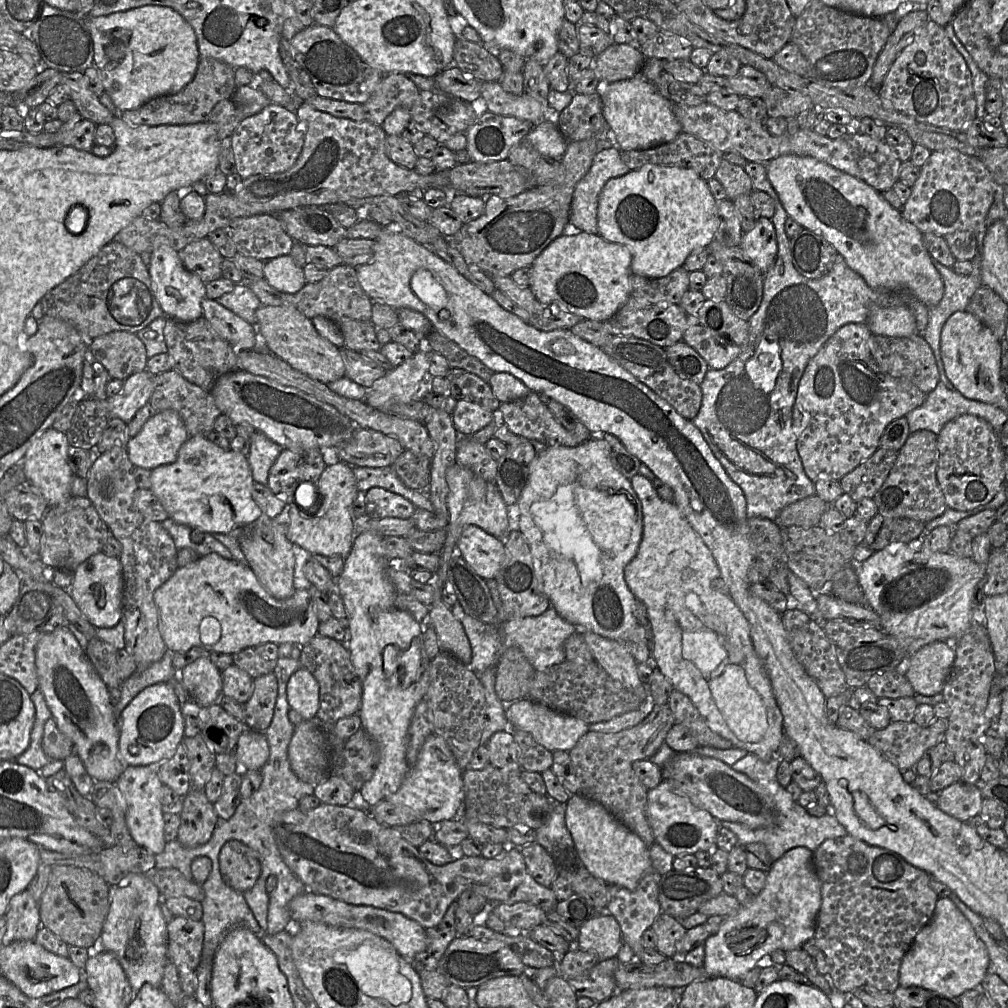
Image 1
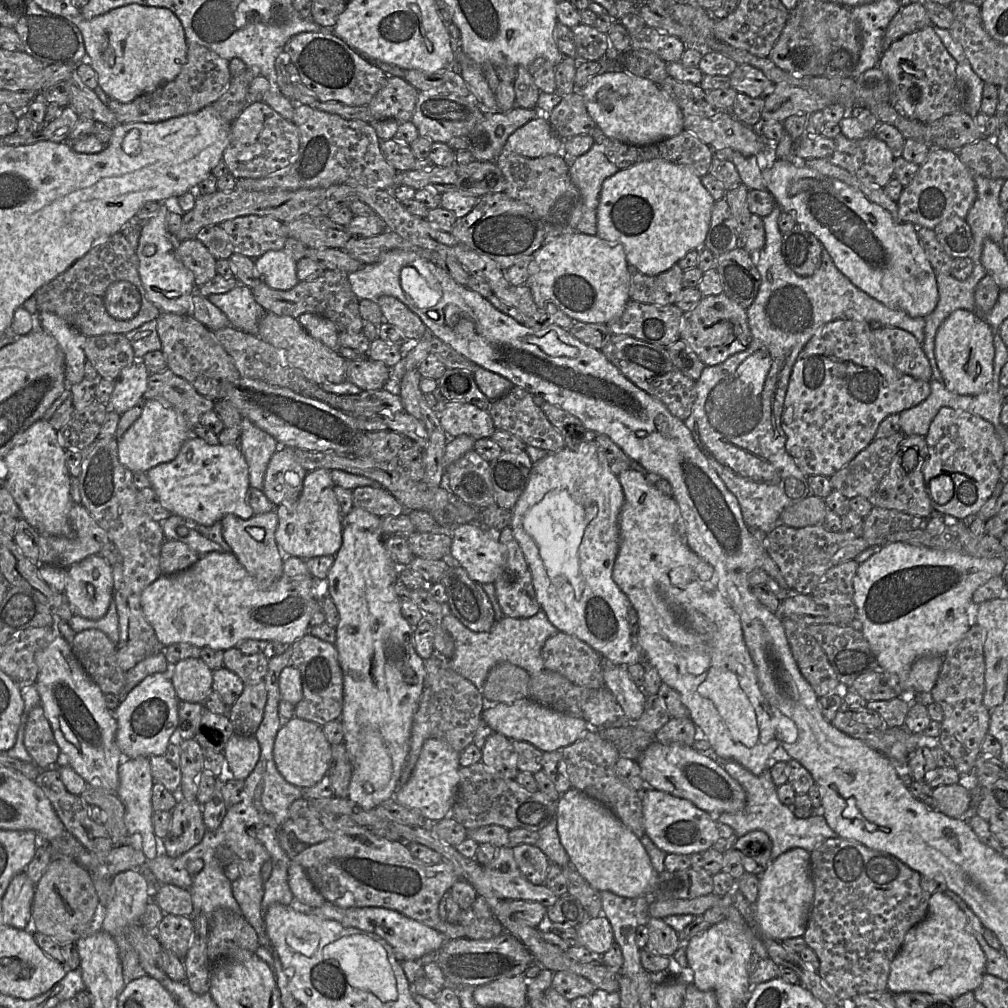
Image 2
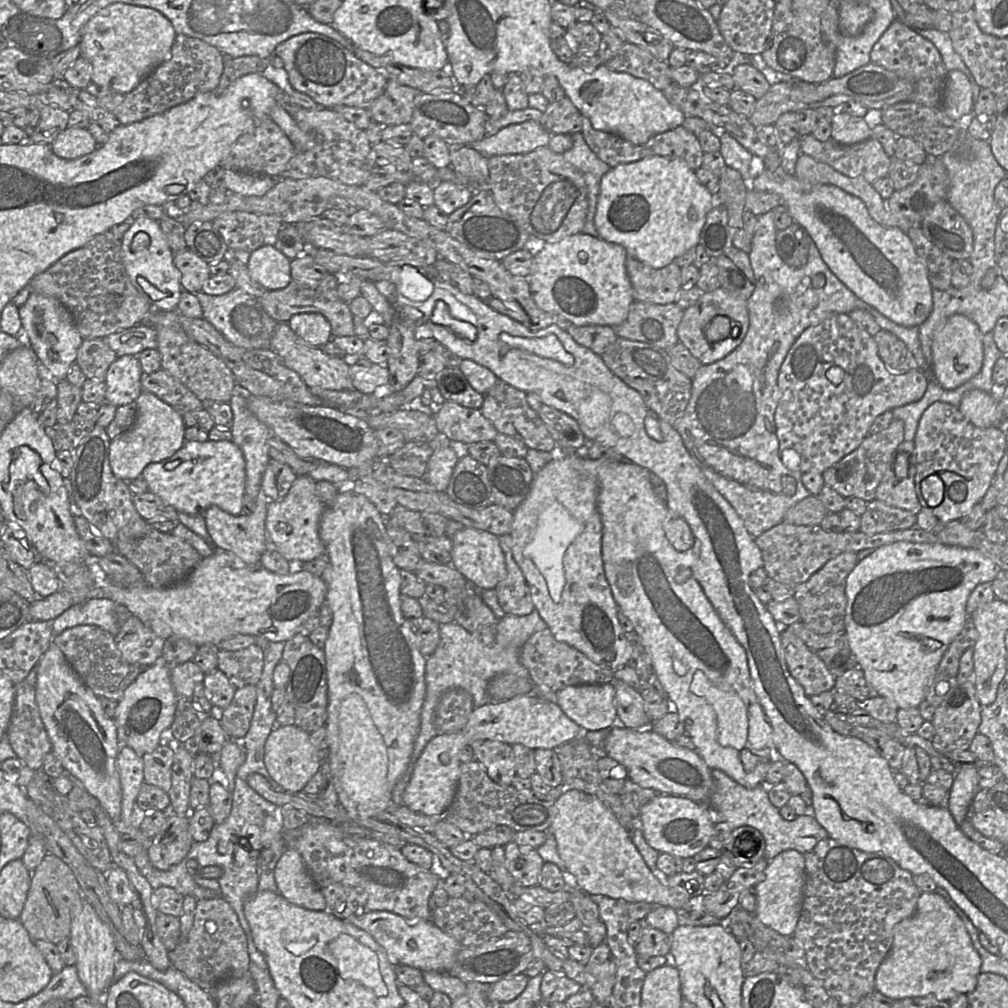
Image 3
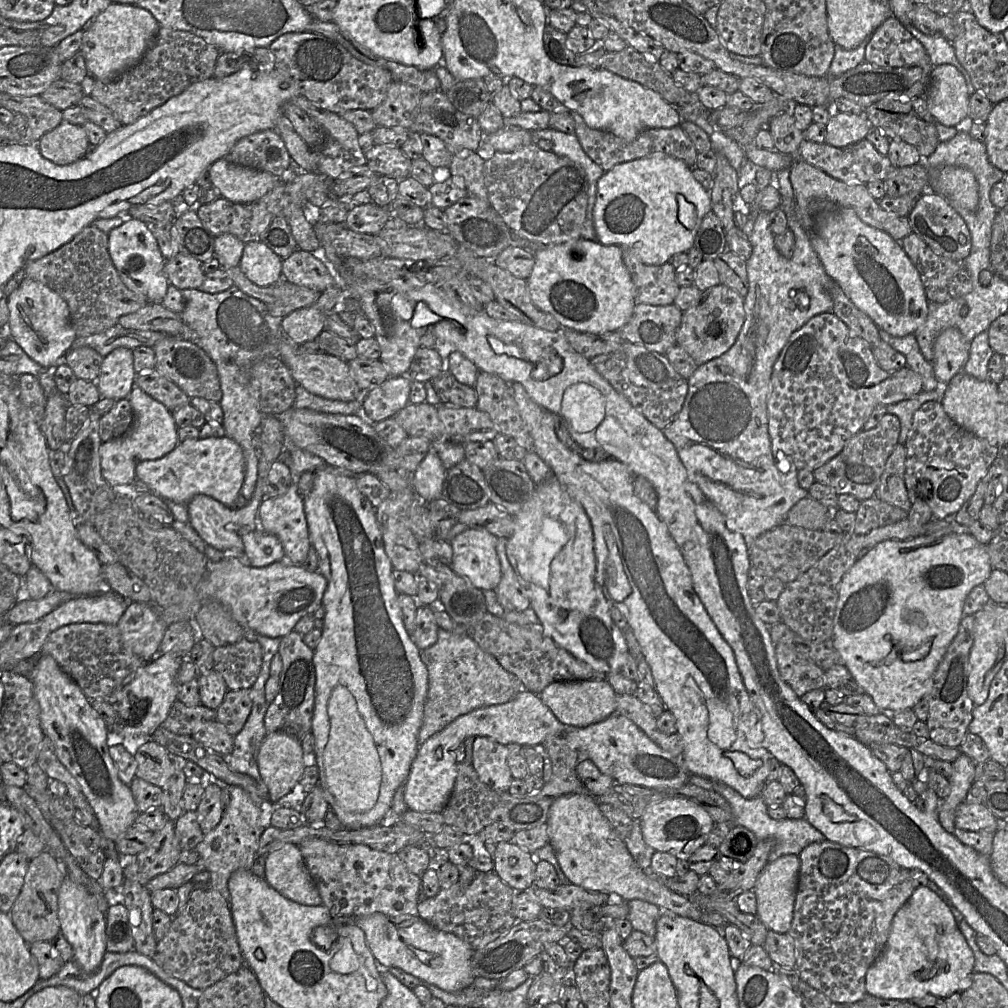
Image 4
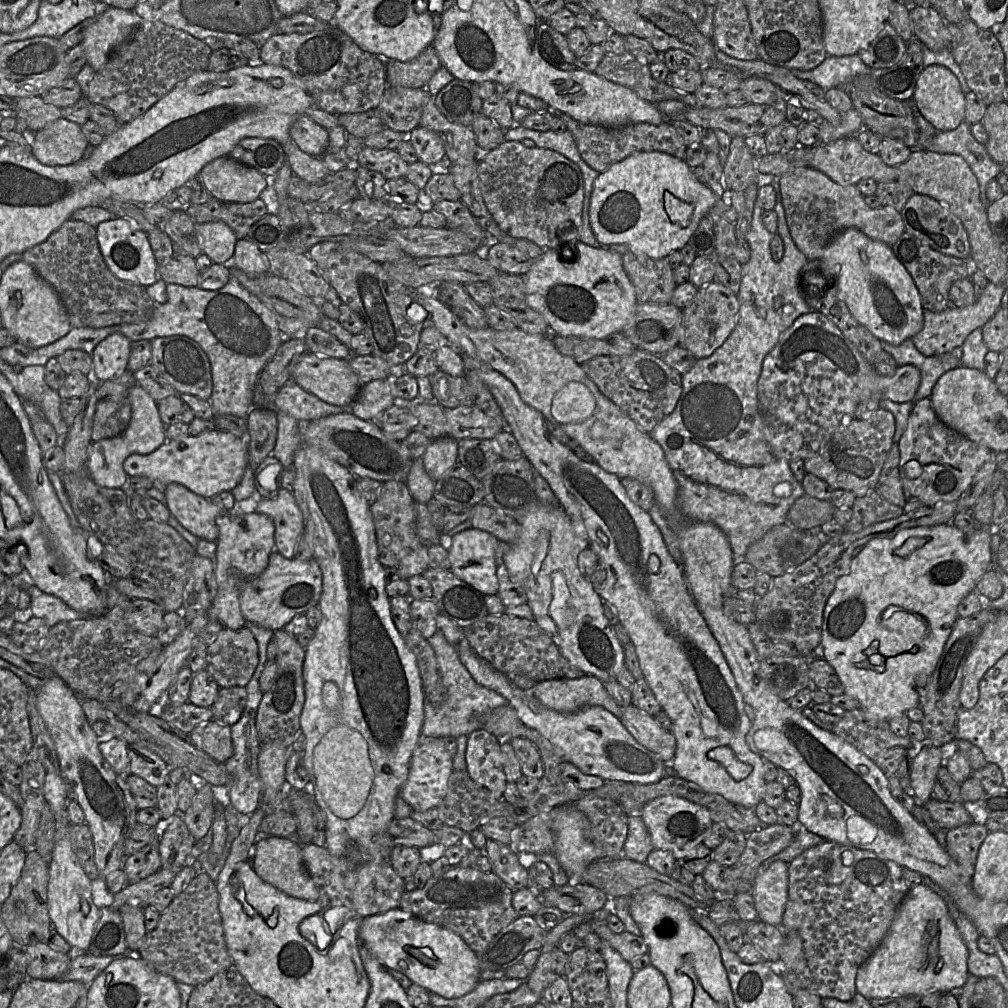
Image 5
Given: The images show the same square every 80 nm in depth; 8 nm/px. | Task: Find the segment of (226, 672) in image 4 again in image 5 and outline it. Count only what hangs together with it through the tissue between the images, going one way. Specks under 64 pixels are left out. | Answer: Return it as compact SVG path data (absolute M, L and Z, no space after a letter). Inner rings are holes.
M248 627L237 630L223 628L217 638L207 646L208 671L220 688L245 687L253 676L259 662L257 642Z

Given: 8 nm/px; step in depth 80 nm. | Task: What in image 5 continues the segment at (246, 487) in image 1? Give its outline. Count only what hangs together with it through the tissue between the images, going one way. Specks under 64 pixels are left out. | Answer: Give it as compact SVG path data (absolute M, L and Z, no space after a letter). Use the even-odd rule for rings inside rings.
M215 429L196 436L175 441L166 441L147 455L128 456L123 468L128 476L146 476L161 487L178 483L207 499L220 492L231 491L241 481L248 465L248 448L245 437Z

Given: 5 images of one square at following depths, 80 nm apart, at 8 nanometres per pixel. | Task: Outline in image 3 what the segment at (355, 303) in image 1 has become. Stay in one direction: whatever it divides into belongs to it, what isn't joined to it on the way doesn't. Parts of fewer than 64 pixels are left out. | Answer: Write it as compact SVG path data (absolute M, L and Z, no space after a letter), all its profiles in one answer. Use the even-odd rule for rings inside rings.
M329 273L325 278L316 282L299 283L292 280L283 289L267 290L258 300L265 312L278 323L288 322L293 315L299 313L320 313L330 322L334 337L353 336L355 335L354 315L350 311L349 304L338 296L338 285L338 277Z

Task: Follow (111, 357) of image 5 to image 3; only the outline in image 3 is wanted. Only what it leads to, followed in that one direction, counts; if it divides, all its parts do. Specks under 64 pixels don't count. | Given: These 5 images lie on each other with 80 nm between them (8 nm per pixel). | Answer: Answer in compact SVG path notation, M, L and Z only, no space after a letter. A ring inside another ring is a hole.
M133 355L118 356L109 366L104 382L107 403L116 407L134 403L140 393L143 371L139 360Z

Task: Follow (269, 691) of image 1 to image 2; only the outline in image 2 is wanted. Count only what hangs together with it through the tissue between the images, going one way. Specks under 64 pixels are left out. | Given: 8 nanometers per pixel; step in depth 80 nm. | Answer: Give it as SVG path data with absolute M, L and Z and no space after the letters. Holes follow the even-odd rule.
M264 680L245 686L236 702L229 707L227 717L233 725L235 734L251 736L257 731L267 702Z

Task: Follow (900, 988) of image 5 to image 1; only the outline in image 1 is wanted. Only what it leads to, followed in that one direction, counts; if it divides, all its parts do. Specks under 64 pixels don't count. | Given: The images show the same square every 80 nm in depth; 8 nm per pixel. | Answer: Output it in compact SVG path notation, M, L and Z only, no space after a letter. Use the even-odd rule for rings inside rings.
M940 897L933 917L916 935L913 943L902 959L899 971L899 985L920 987L947 996L959 997L964 992L979 988L989 973L990 959L985 944L977 937L971 923L948 897Z

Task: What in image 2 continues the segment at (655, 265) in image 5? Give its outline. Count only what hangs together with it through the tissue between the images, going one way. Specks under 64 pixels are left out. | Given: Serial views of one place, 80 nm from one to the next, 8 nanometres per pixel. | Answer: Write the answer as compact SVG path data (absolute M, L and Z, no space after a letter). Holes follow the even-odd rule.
M674 264L670 269L657 275L646 275L633 266L628 267L630 300L646 304L675 304L683 289L683 270Z

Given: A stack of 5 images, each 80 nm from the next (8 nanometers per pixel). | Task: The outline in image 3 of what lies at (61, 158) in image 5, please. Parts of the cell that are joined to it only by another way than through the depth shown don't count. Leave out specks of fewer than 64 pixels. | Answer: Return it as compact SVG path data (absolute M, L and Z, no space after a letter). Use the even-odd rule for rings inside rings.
M68 126L55 138L50 146L53 153L58 157L73 160L93 152L98 144L87 128Z

